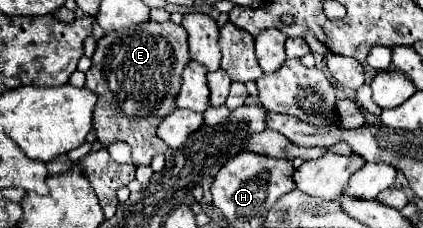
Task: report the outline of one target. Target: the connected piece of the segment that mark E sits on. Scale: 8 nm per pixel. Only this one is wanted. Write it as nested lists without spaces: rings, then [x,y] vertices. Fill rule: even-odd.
[[[142,22],[122,32],[108,32],[104,34],[92,56],[92,68],[86,72],[86,88],[98,94],[98,102],[94,108],[94,132],[98,142],[104,146],[112,142],[128,142],[132,146],[132,160],[136,166],[148,166],[154,156],[164,154],[168,148],[156,136],[156,128],[164,116],[168,116],[176,108],[176,96],[182,84],[182,70],[190,62],[188,56],[188,34],[182,26],[174,22]]]

